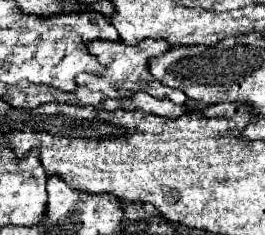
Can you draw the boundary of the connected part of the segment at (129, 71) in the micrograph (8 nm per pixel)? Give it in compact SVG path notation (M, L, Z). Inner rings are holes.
M147 38L135 46L129 46L123 42L97 40L97 42L89 44L89 52L93 52L99 58L99 62L105 66L105 74L79 74L75 78L75 82L85 84L91 90L101 90L109 98L127 98L139 90L145 90L147 94L151 94L155 98L167 98L167 100L173 100L175 104L183 104L187 100L187 96L182 90L163 86L163 82L153 78L153 74L149 72L149 60L157 58L169 50L171 50L171 44L167 40L153 40L153 38Z

